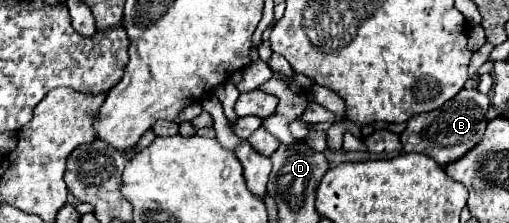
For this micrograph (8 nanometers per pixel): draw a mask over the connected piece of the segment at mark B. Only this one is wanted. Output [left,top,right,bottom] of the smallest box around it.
[401,89,489,167]

